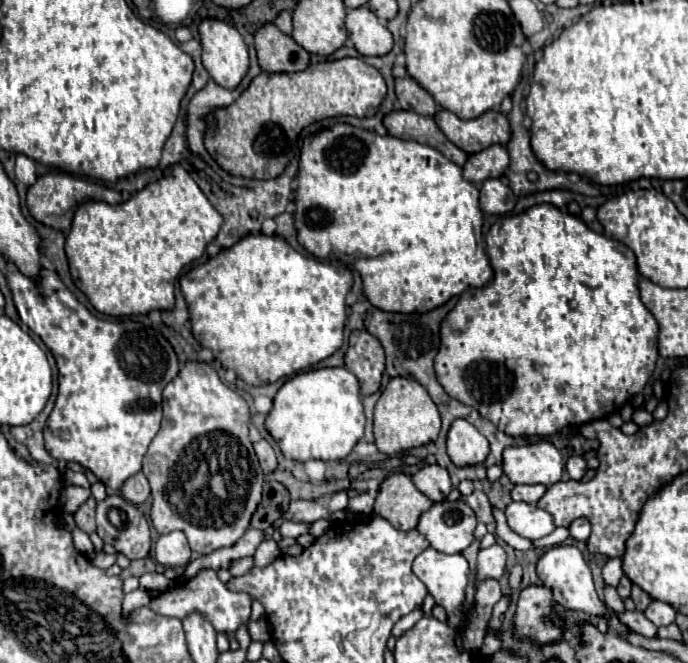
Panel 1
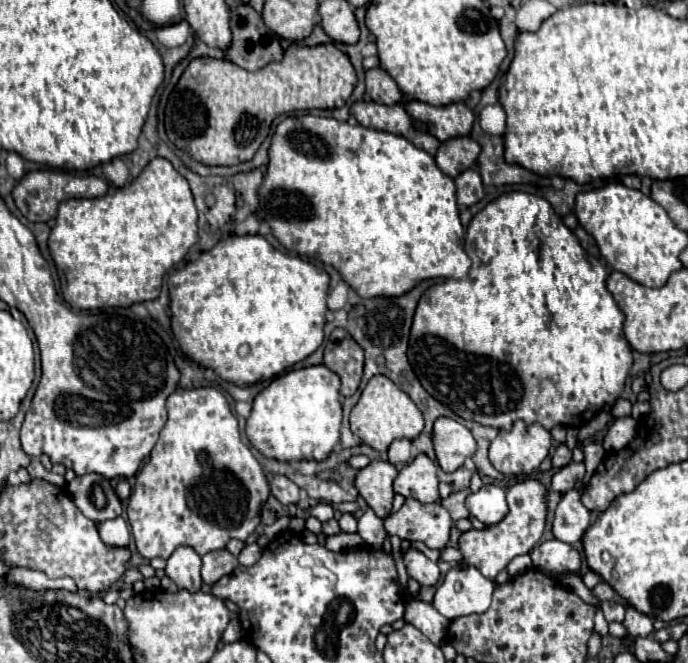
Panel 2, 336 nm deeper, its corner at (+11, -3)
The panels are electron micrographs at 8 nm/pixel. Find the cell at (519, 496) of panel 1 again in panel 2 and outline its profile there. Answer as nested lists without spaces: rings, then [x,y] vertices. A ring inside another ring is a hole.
[[[569,463],[567,467],[559,469],[553,479],[551,479],[551,485],[549,485],[549,491],[555,491],[555,493],[565,493],[569,489],[573,489],[573,485],[583,477],[585,473],[585,465],[583,463]]]

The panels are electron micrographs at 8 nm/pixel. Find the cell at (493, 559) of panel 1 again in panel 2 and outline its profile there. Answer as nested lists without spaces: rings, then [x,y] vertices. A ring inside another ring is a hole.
[[[455,565],[437,587],[433,607],[447,619],[485,613],[491,605],[495,585],[473,565]]]

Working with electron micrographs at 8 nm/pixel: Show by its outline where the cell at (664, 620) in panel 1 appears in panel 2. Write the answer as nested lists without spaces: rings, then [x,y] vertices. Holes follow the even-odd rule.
[[[633,607],[627,609],[623,625],[627,627],[631,637],[649,637],[653,633],[653,619]]]

